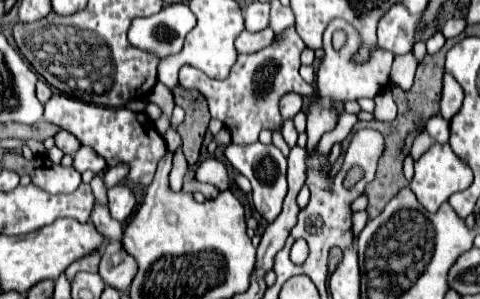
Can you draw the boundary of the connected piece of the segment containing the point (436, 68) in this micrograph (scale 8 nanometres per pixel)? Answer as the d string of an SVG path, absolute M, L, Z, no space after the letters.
M458 36L458 38L452 38L452 40L446 40L446 44L442 46L442 50L440 52L436 52L436 54L426 54L424 56L424 60L418 64L418 70L416 70L416 78L414 78L414 86L410 88L410 90L402 90L400 86L392 86L392 96L394 96L394 102L398 104L398 116L396 116L396 120L394 122L372 122L372 128L376 128L382 136L384 136L384 152L382 152L382 156L380 156L380 160L378 160L378 170L376 170L376 178L370 182L370 184L366 184L366 188L364 188L364 196L368 196L368 208L366 208L366 212L368 212L368 220L372 220L372 218L376 218L382 210L384 210L384 206L386 206L386 202L390 202L402 188L406 188L408 186L408 180L402 176L402 162L404 162L404 158L406 158L406 154L410 152L410 146L412 146L412 140L414 140L414 136L420 132L420 130L424 130L424 126L426 126L426 122L428 122L428 118L430 116L434 116L434 114L438 114L440 112L440 92L442 92L442 74L444 74L444 56L446 56L446 52L448 52L448 48L452 48L458 40L460 40L462 36Z

